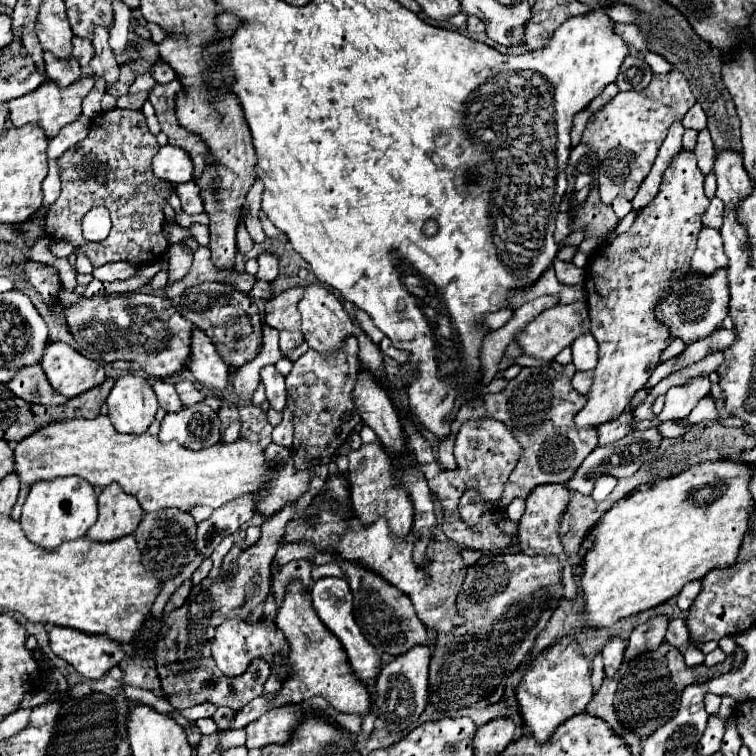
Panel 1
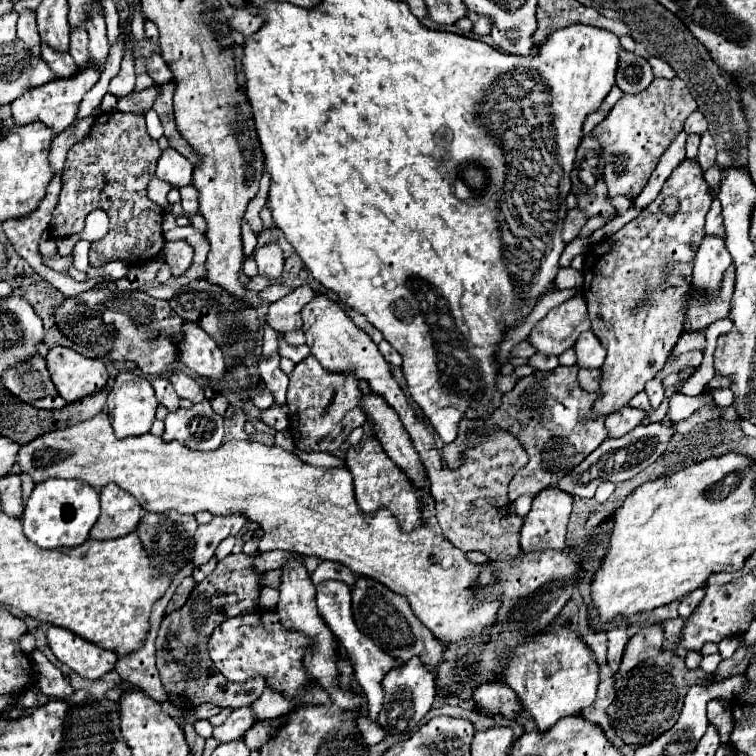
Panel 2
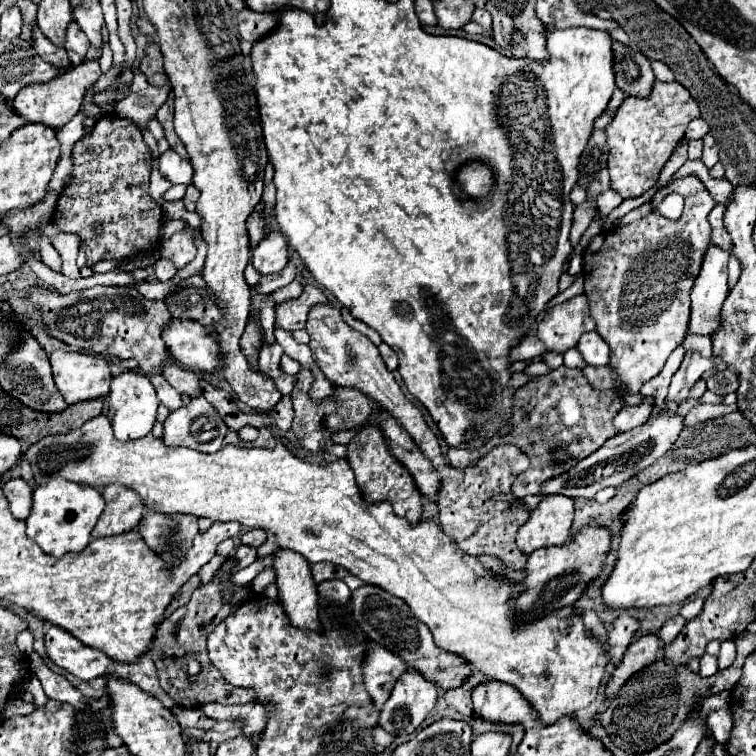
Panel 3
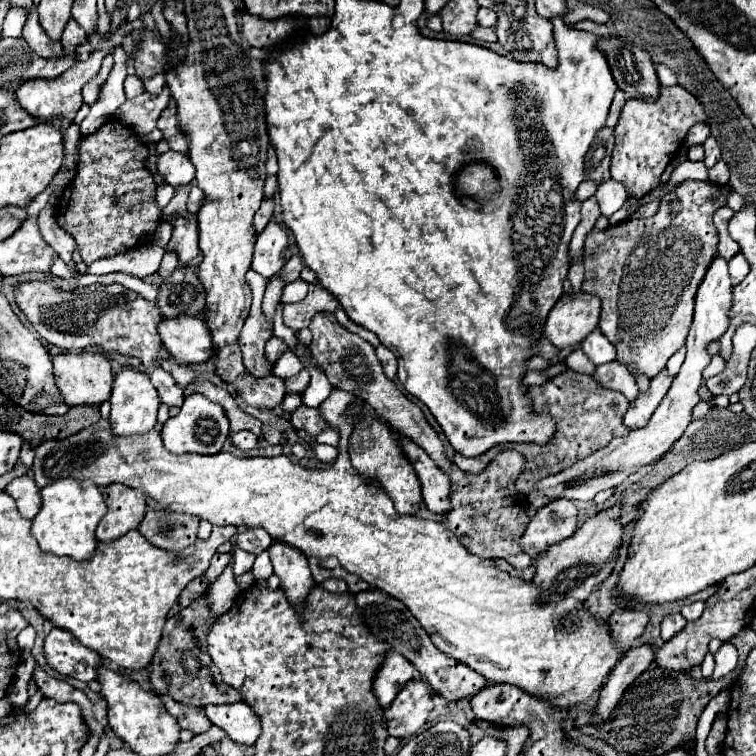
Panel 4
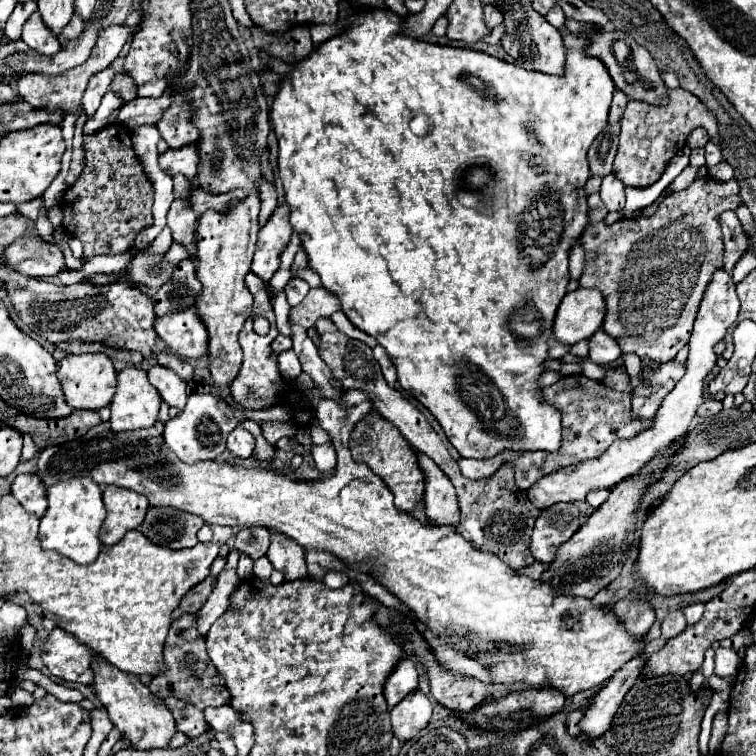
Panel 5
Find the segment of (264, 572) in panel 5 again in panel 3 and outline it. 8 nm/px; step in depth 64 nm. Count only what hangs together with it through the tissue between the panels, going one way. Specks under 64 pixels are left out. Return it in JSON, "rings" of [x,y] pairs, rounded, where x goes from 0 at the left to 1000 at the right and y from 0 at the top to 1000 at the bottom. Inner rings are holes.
{"rings":[[[132,548],[93,574],[56,579],[40,590],[34,606],[42,614],[48,640],[61,640],[66,632],[82,630],[135,648],[143,640],[159,638],[180,648],[190,661],[190,669],[198,675],[217,680],[257,680],[278,685],[280,690],[313,689],[329,698],[352,701],[357,708],[341,726],[340,737],[344,739],[362,728],[384,726],[397,730],[413,746],[442,743],[458,751],[484,772],[503,775],[505,780],[532,791],[553,820],[569,831],[579,857],[606,865],[646,897],[683,907],[714,942],[720,958],[730,958],[741,947],[751,947],[780,934],[799,897],[802,878],[807,876],[796,849],[775,833],[770,815],[759,807],[759,802],[730,807],[704,823],[683,820],[680,794],[685,786],[696,783],[688,770],[661,765],[643,754],[632,738],[611,730],[601,712],[587,706],[582,693],[566,688],[545,693],[537,685],[524,683],[516,664],[484,664],[458,603],[431,619],[421,619],[386,603],[373,585],[368,585],[362,595],[296,590],[283,601],[267,601],[251,593],[222,593],[214,579],[206,579],[204,574],[159,585],[151,579],[143,553]]]}

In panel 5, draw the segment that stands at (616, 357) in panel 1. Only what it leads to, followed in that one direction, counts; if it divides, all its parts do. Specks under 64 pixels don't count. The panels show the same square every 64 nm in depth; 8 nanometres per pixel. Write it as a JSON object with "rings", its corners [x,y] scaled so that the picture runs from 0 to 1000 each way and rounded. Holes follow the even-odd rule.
{"rings":[[[934,233],[915,241],[907,251],[878,262],[870,278],[857,288],[820,288],[812,296],[788,294],[772,304],[767,323],[775,347],[765,373],[770,381],[791,381],[799,389],[804,407],[799,437],[815,447],[823,466],[839,466],[847,474],[857,471],[865,474],[865,479],[884,479],[910,452],[931,384],[939,376],[944,357],[958,352],[952,283],[984,270],[976,249],[974,238],[947,241]]]}

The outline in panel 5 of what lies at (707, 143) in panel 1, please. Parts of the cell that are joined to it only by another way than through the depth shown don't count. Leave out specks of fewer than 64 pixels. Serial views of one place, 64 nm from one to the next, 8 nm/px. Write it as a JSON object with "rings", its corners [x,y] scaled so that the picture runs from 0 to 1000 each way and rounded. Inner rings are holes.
{"rings":[[[937,188],[931,198],[934,198],[934,220],[937,220],[937,222],[947,220],[950,214],[955,214],[955,201],[952,201],[952,193],[950,193],[950,190]]]}

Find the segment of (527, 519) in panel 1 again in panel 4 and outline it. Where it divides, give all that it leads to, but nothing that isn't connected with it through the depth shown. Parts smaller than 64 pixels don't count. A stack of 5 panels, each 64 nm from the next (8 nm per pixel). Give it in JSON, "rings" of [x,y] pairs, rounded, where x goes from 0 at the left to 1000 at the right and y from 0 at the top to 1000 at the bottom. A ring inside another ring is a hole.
{"rings":[[[733,661],[728,669],[720,669],[709,677],[696,698],[696,706],[688,712],[690,728],[701,738],[717,735],[728,722],[754,712],[762,701],[765,675],[754,661]]]}

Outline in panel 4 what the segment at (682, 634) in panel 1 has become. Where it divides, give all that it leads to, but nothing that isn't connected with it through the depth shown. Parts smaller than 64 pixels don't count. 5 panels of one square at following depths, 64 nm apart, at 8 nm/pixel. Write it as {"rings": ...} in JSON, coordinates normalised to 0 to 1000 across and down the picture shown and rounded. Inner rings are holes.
{"rings":[[[899,810],[894,812],[884,812],[878,820],[876,820],[876,847],[886,847],[892,839],[897,839],[902,831],[907,828],[907,820]]]}

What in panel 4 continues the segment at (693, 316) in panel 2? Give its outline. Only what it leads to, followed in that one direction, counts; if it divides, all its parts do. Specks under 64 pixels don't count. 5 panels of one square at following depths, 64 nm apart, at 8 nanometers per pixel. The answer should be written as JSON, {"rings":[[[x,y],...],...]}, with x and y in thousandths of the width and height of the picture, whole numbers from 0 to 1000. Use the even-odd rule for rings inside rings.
{"rings":[[[976,336],[971,344],[966,344],[966,365],[968,365],[971,376],[981,373],[989,360],[992,360],[992,349],[981,336]]]}

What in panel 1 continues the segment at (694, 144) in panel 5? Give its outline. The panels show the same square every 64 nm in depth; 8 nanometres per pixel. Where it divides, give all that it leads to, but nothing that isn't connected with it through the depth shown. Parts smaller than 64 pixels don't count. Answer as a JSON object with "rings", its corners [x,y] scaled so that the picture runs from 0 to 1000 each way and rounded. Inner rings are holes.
{"rings":[[[926,140],[913,143],[910,151],[905,153],[902,164],[905,164],[905,169],[915,169],[915,172],[923,172],[923,175],[931,172],[934,169],[934,151],[931,151],[931,146]]]}

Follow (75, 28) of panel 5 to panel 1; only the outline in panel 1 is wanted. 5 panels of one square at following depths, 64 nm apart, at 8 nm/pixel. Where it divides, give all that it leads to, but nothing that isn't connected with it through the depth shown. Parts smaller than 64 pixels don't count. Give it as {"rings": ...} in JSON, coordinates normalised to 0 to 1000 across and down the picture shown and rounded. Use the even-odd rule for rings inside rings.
{"rings":[[[98,48],[95,50],[95,74],[103,79],[103,85],[108,90],[114,90],[124,74],[124,63],[122,63],[122,56],[114,53],[114,50],[106,50],[106,48]]]}

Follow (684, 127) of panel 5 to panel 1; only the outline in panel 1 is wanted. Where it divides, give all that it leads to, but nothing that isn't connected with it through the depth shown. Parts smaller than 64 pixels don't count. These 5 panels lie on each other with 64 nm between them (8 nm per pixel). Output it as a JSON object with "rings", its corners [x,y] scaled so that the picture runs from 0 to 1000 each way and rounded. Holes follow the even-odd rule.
{"rings":[[[889,93],[886,98],[868,98],[854,119],[820,122],[807,138],[783,153],[770,185],[780,188],[780,196],[786,196],[794,209],[791,238],[796,267],[810,270],[815,259],[828,259],[833,265],[841,259],[870,206],[884,169],[892,161],[902,161],[905,151],[918,138],[921,130],[915,127],[907,103]]]}

